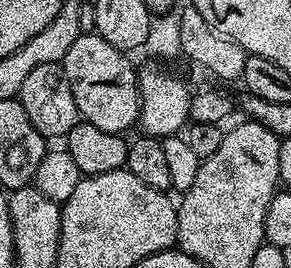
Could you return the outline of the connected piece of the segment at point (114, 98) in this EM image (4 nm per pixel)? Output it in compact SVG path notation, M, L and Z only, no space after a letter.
M97 33L80 34L74 44L70 44L70 52L66 52L62 67L66 80L69 82L70 90L74 94L74 102L77 105L77 112L83 121L94 124L94 128L102 128L102 132L114 132L123 135L137 125L140 117L140 83L138 81L138 70L127 53L114 44L106 44L102 36Z

